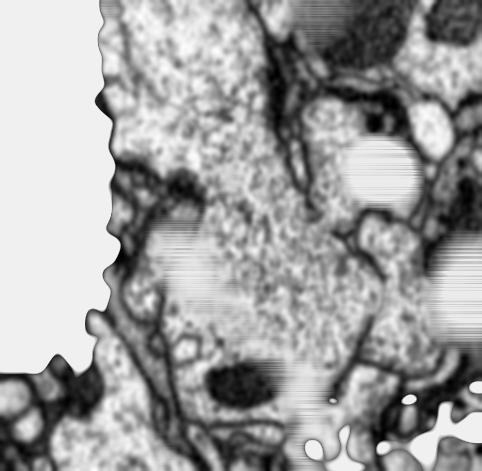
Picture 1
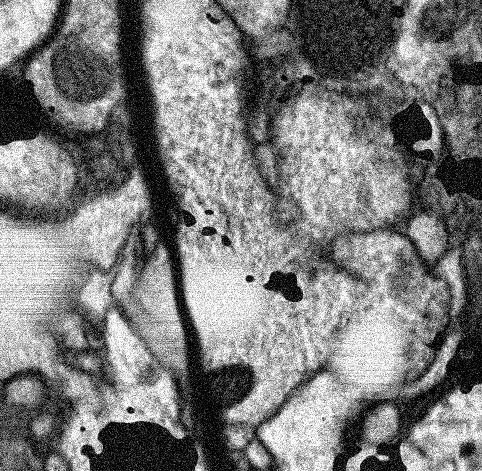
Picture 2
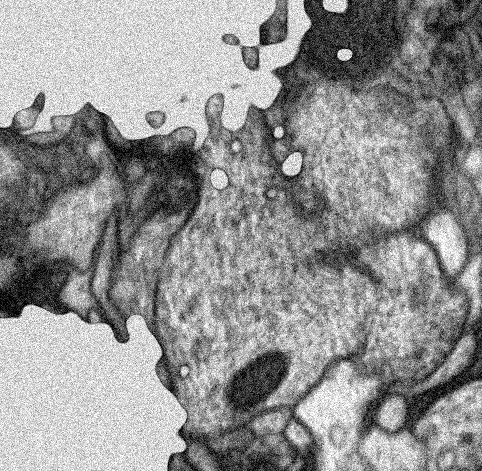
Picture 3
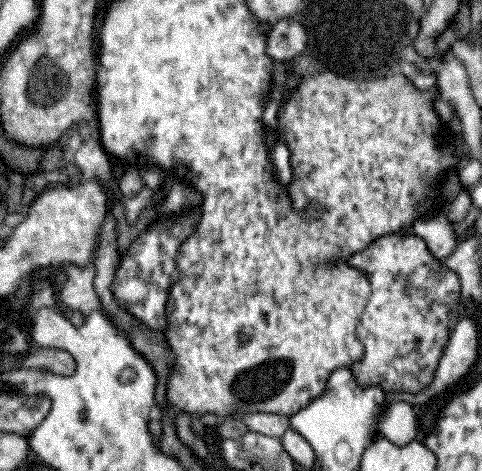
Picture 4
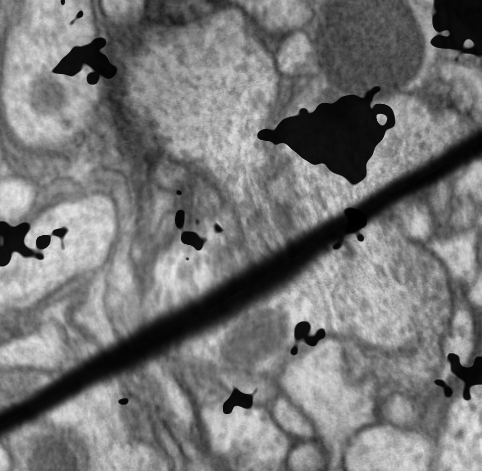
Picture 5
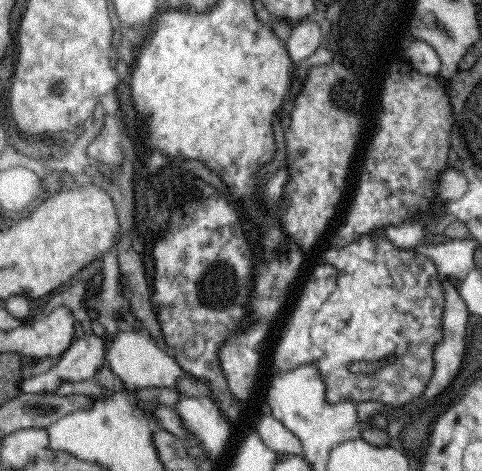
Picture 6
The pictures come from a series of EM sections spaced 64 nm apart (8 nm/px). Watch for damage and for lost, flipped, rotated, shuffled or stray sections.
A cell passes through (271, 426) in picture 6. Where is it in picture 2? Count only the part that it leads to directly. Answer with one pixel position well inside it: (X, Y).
(255, 453)

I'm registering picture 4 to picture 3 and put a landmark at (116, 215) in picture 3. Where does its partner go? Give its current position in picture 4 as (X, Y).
(112, 223)

